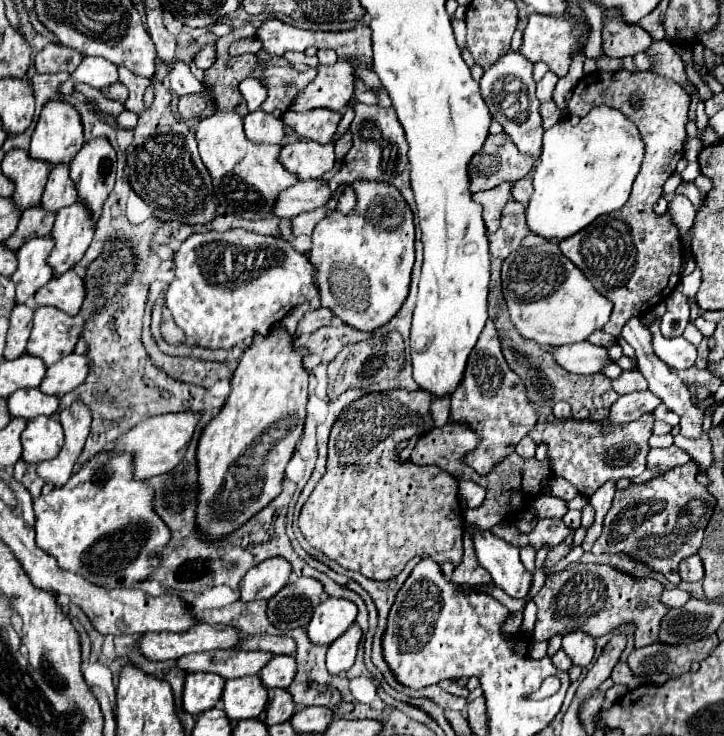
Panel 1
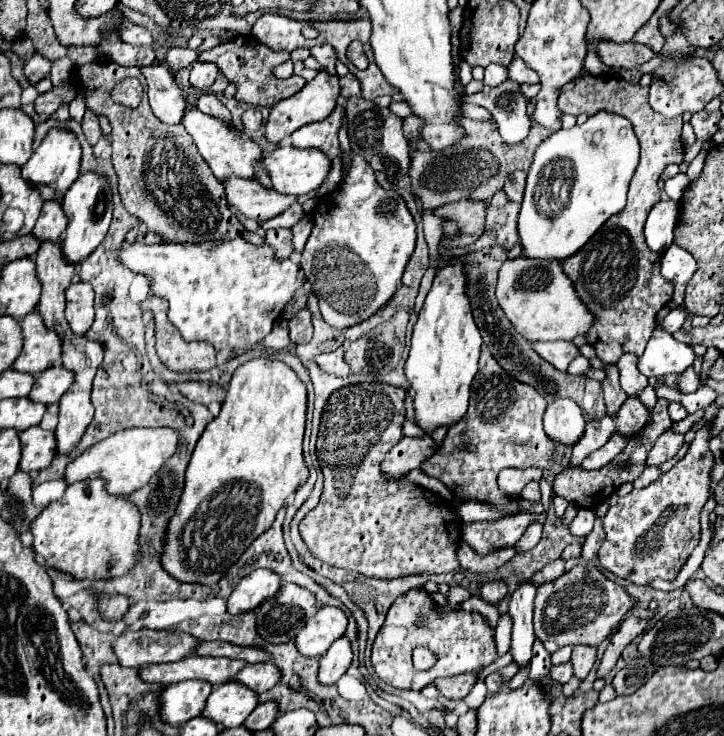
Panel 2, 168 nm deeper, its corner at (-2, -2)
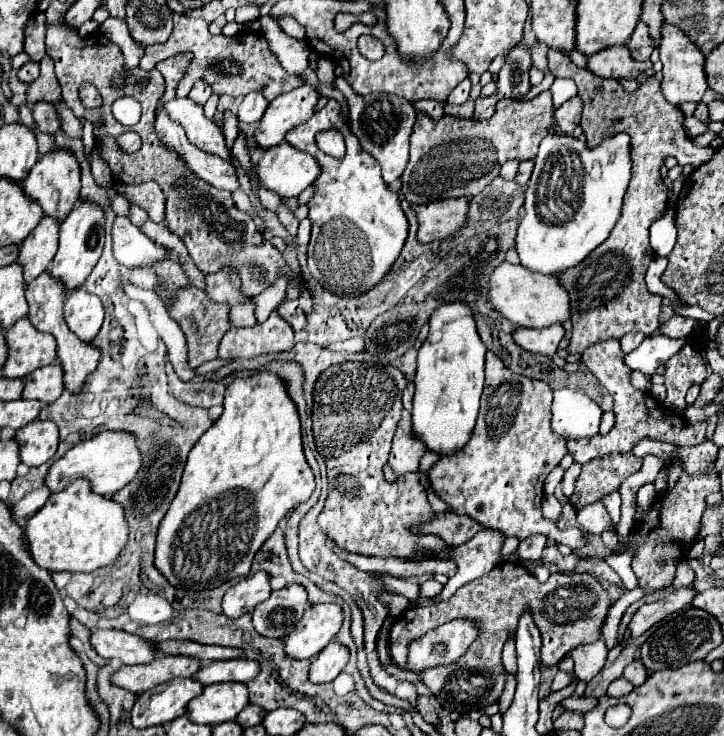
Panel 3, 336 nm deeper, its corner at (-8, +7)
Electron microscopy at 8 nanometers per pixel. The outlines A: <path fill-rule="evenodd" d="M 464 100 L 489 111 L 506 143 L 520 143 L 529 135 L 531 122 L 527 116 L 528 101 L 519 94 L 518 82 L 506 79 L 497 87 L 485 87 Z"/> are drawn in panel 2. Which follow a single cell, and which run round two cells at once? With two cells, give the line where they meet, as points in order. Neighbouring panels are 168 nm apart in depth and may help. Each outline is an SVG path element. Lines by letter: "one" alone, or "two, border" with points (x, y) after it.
A: one

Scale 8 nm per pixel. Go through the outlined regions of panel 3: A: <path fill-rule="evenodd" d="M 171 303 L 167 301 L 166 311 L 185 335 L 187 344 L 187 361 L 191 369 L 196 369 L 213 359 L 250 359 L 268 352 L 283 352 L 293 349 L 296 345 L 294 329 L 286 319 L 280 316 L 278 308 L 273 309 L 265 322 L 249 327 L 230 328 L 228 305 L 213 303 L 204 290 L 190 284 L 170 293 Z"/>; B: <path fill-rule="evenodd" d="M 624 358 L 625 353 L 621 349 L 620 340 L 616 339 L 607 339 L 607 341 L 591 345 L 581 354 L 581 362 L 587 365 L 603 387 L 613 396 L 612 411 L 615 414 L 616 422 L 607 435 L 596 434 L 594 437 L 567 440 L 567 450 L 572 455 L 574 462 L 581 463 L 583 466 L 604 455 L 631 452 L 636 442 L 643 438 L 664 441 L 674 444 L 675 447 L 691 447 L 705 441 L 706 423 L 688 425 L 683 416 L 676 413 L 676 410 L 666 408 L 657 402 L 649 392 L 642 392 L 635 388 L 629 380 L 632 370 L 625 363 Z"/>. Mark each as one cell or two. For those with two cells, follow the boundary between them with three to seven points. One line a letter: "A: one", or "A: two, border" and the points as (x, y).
A: two, border (229, 327), (218, 342), (216, 358)
B: one

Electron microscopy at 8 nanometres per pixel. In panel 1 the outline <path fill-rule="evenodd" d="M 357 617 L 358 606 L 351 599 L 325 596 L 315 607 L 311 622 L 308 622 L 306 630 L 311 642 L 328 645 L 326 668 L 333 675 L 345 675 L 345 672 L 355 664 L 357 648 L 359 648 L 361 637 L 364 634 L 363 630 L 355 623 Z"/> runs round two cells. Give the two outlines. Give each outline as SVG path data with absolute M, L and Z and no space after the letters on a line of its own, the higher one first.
M325 596L308 622L308 638L314 644L330 645L346 634L357 617L358 606L351 599Z
M354 623L346 631L346 634L342 634L338 641L328 645L326 654L327 671L333 675L345 675L345 672L355 664L355 657L358 653L357 648L359 648L363 634L363 630L357 623Z

